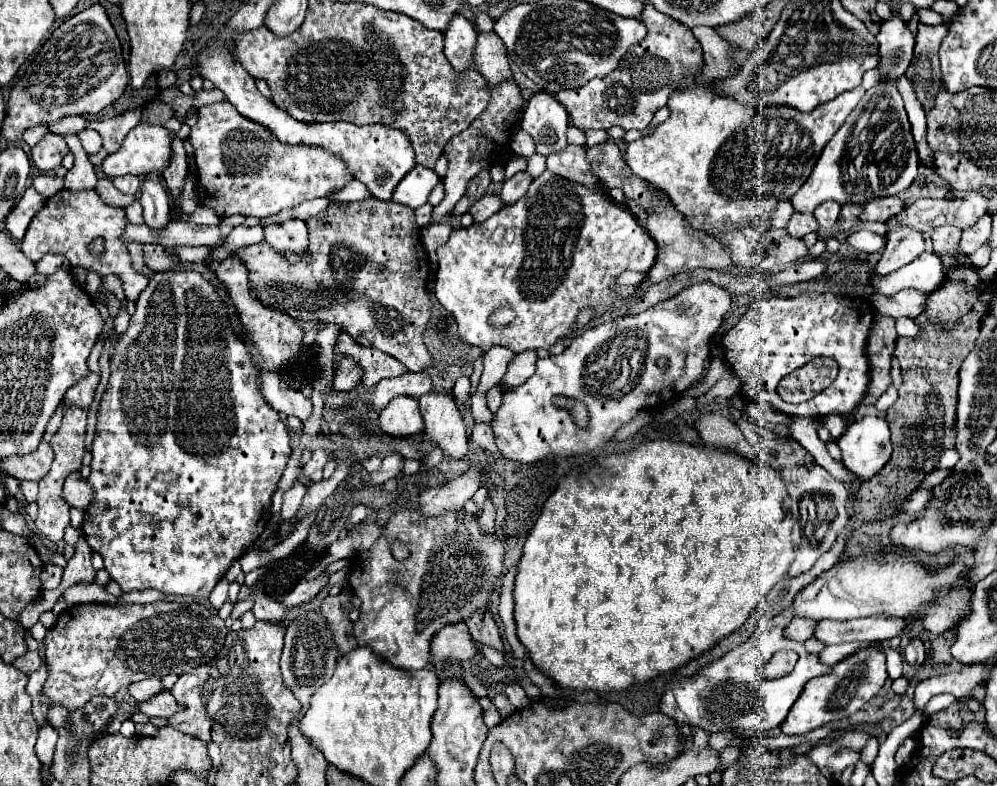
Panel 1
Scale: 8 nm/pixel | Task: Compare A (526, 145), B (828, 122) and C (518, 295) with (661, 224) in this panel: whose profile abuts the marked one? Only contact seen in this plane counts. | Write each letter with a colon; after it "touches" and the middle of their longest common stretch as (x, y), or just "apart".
A: apart
B: touches (685, 221)
C: touches (655, 246)

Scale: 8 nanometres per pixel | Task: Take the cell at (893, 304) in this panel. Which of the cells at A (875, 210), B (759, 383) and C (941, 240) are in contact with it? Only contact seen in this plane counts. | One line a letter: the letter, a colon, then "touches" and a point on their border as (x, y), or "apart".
A: apart
B: touches (872, 308)
C: apart

